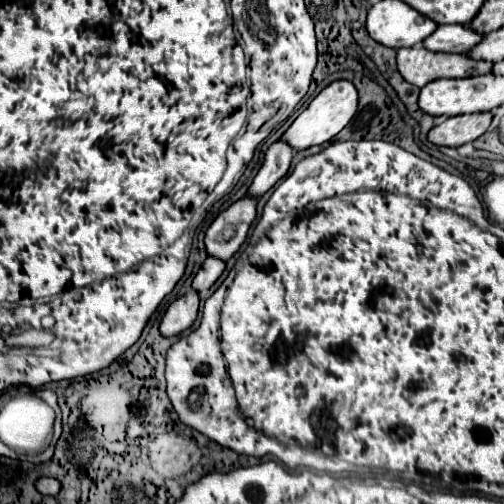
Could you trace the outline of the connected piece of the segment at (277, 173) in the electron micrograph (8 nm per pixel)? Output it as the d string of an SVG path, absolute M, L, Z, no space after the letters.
M284 139L272 143L266 151L266 159L264 159L258 175L254 177L252 187L248 189L248 195L262 197L276 181L280 181L288 173L292 157L294 157L294 149Z

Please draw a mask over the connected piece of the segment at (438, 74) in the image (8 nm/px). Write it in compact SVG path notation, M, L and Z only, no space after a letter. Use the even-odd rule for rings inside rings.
M422 45L416 47L402 47L398 49L398 71L400 75L416 85L424 87L426 83L434 79L456 79L456 77L470 77L472 73L484 73L492 71L494 63L484 63L476 61L464 53L440 53L440 51L430 51ZM482 63L482 65L480 65Z

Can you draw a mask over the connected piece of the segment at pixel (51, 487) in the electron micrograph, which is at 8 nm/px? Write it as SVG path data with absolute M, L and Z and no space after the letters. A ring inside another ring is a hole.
M42 477L36 481L36 489L42 493L42 495L58 495L62 485L58 479L52 479L52 477Z

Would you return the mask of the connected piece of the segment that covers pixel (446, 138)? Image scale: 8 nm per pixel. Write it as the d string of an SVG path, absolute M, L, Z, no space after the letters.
M472 113L472 115L448 117L446 121L436 125L428 133L428 139L436 145L460 147L484 135L492 125L492 119L494 119L492 113Z

